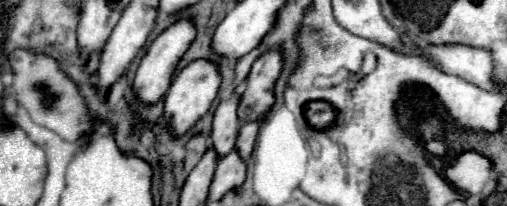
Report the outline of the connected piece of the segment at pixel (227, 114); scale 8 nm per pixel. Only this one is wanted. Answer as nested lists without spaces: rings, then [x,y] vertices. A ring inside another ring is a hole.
[[[232,92],[218,104],[218,108],[214,112],[212,148],[216,148],[216,152],[220,152],[220,158],[236,148],[236,140],[238,140],[238,132],[240,132],[240,120],[238,120],[236,110],[238,110],[240,100],[242,100],[242,96]]]

